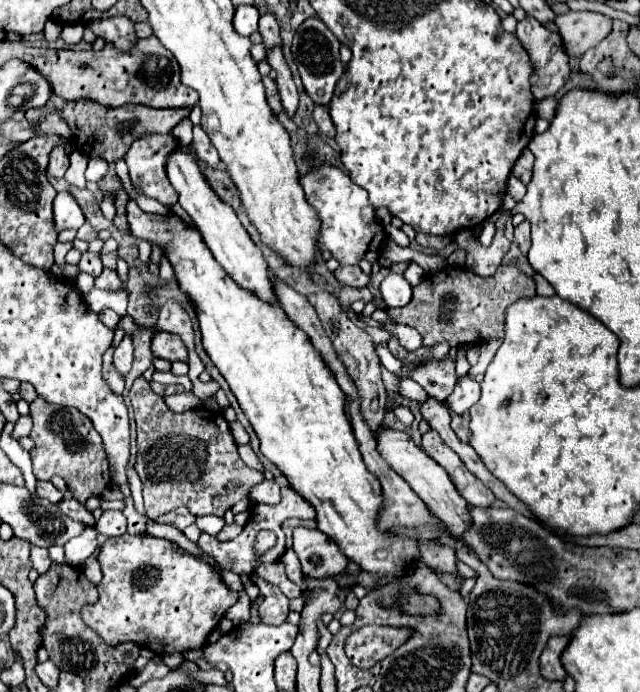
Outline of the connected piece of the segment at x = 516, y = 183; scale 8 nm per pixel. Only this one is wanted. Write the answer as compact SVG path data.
M510 176L510 180L508 180L508 194L510 194L516 202L520 202L520 200L524 198L524 194L526 194L526 184L522 184L518 178Z

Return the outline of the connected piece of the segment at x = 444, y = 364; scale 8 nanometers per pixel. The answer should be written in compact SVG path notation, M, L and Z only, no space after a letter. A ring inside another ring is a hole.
M444 358L442 362L426 362L416 366L416 370L410 374L412 380L416 380L432 398L446 400L456 384L456 372L454 362L450 358Z

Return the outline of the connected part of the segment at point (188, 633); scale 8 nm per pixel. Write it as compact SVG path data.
M122 534L108 538L98 552L98 562L104 572L104 578L98 584L100 598L94 604L86 604L80 616L110 646L134 642L138 646L150 648L156 656L184 654L188 650L204 648L208 644L210 632L218 626L224 612L238 602L238 592L230 590L210 564L198 560L190 552L182 550L176 542L164 538L154 538L148 534Z

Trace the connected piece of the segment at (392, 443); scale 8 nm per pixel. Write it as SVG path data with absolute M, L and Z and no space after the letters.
M380 428L376 432L376 446L378 446L380 456L388 462L388 466L398 476L402 476L410 484L410 488L428 504L428 508L446 524L446 530L452 536L460 538L462 532L466 530L466 526L470 524L470 520L468 520L468 504L456 492L456 488L454 488L452 480L448 478L448 474L444 472L444 468L436 460L432 460L420 446L416 446L408 432L402 432L402 430Z

